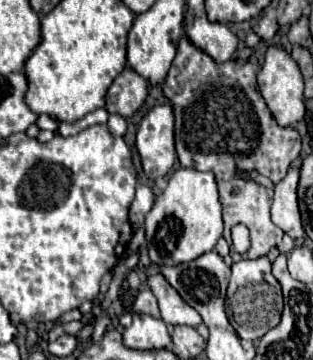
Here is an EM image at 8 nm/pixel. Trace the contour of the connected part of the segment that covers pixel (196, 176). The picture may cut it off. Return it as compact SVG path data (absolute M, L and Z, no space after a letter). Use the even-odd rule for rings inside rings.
M178 169L172 173L166 189L154 199L154 207L146 215L146 249L158 267L188 263L214 249L222 235L222 205L210 171Z

